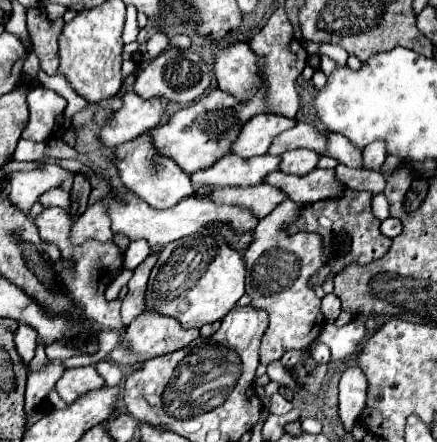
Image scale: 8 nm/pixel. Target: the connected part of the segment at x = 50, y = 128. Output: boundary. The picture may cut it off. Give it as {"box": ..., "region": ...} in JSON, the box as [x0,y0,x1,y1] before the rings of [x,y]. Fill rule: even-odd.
{"box":[24,85,66,143],"region":[[[32,85],[26,95],[28,109],[30,109],[30,121],[28,127],[24,129],[24,139],[36,141],[36,143],[48,143],[54,139],[56,131],[56,119],[62,115],[66,107],[66,99],[60,97],[58,93],[42,87],[42,85]]]}

